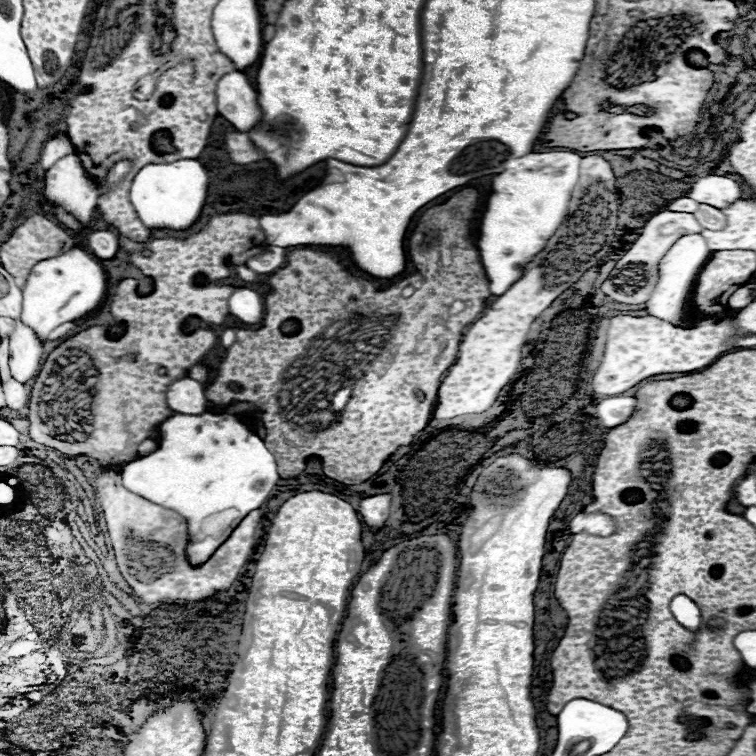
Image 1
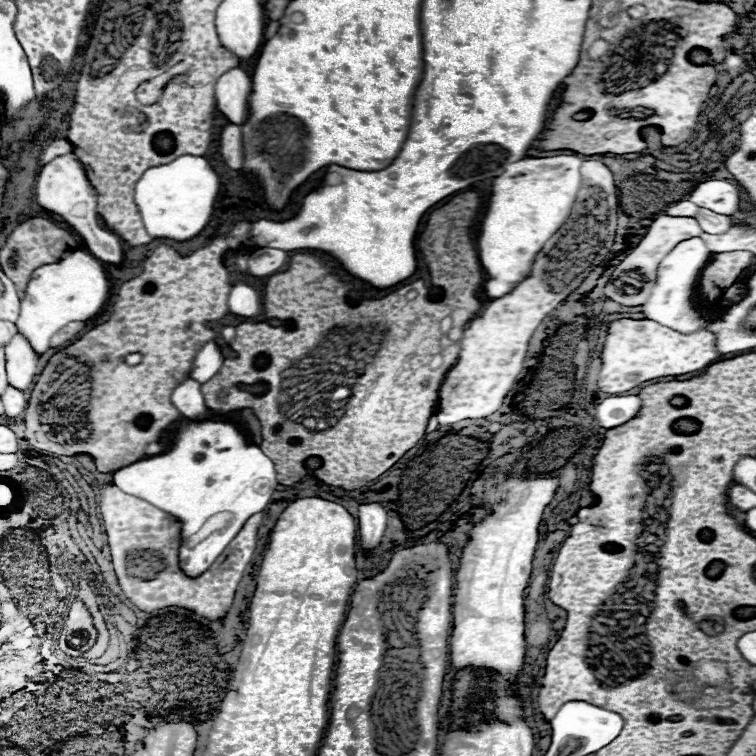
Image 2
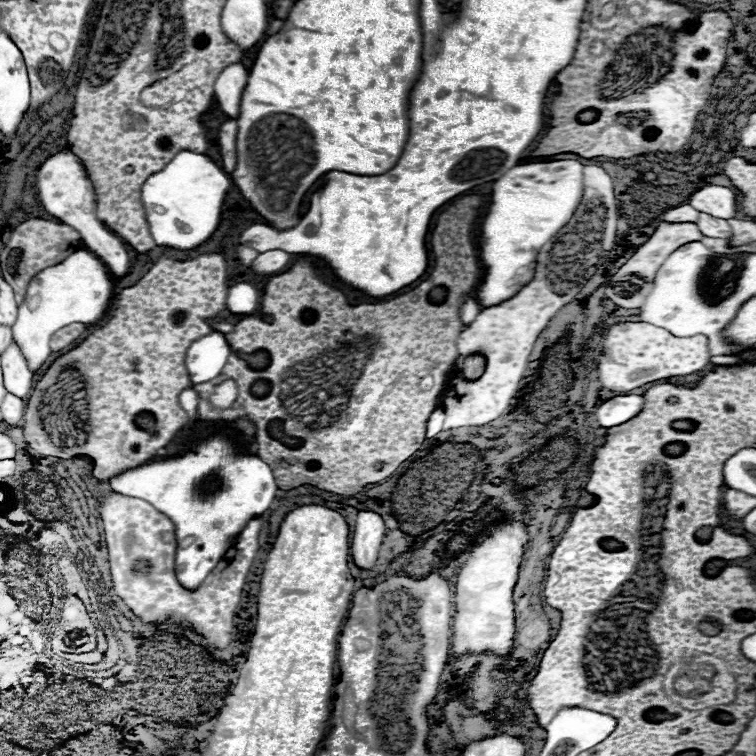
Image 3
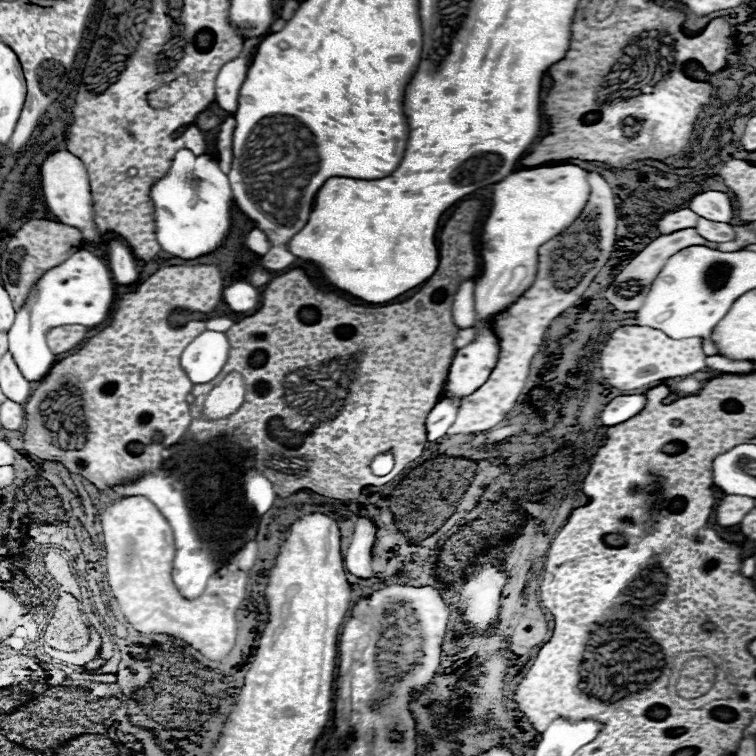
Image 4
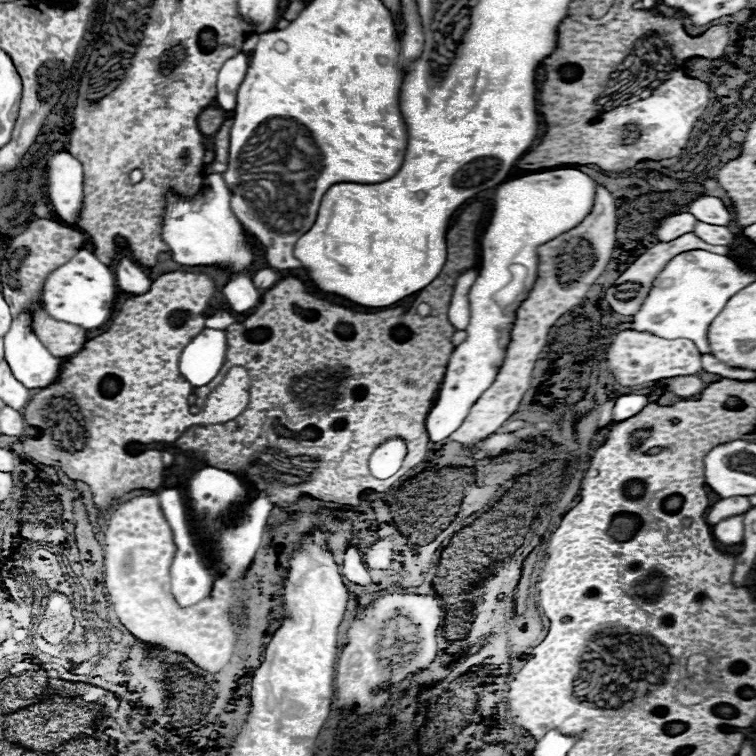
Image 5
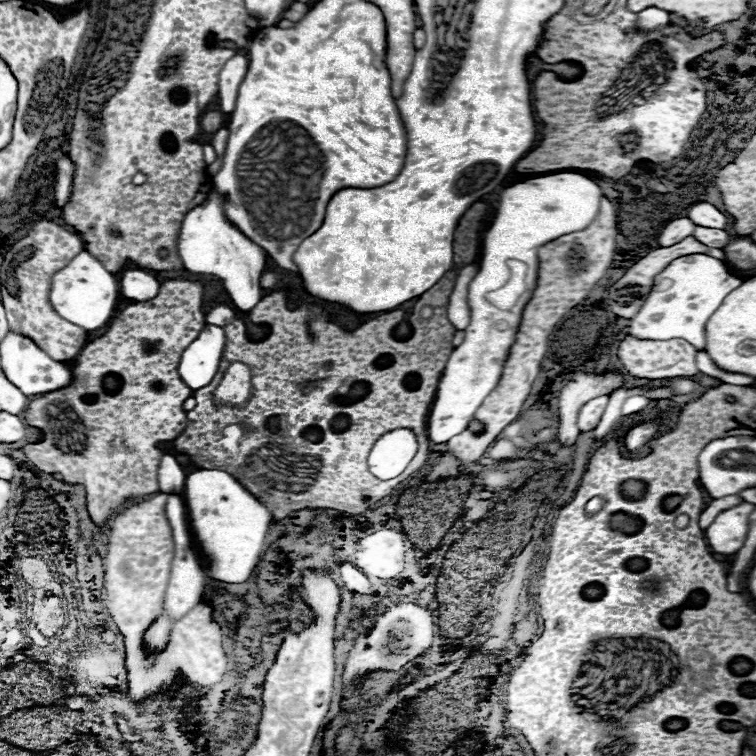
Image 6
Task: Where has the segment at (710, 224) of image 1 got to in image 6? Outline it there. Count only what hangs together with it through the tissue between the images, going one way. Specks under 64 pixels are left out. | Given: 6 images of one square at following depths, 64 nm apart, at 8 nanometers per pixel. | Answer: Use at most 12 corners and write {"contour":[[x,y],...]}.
{"contour":[[696,228],[692,234],[710,248],[724,248],[728,232]]}

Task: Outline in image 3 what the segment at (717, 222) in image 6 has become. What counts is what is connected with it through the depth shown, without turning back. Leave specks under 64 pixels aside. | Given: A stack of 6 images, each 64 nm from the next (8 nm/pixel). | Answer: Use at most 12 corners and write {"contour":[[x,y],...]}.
{"contour":[[704,186],[690,206],[714,218],[736,216],[736,194],[724,186]]}

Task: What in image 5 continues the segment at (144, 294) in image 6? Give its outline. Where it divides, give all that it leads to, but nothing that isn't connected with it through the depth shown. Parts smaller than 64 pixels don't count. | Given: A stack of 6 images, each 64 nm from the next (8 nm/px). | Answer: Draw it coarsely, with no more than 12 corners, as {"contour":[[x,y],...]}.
{"contour":[[130,256],[114,264],[118,288],[140,296],[152,286],[148,274]]}

